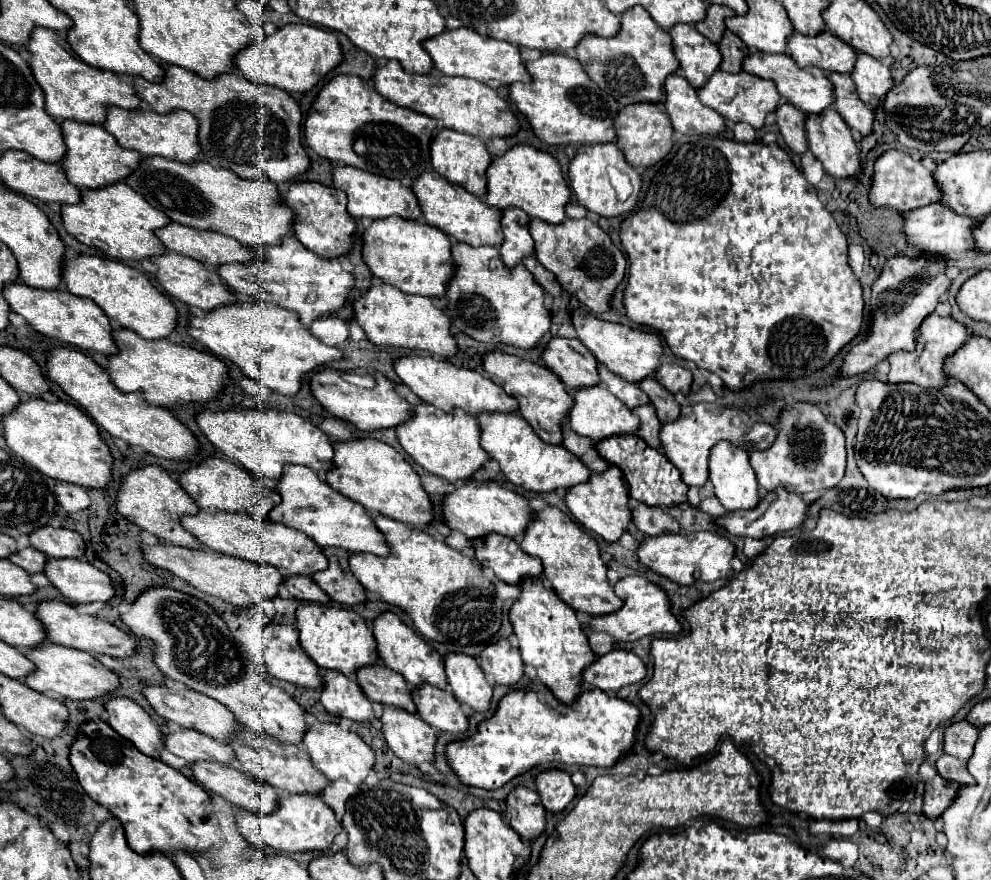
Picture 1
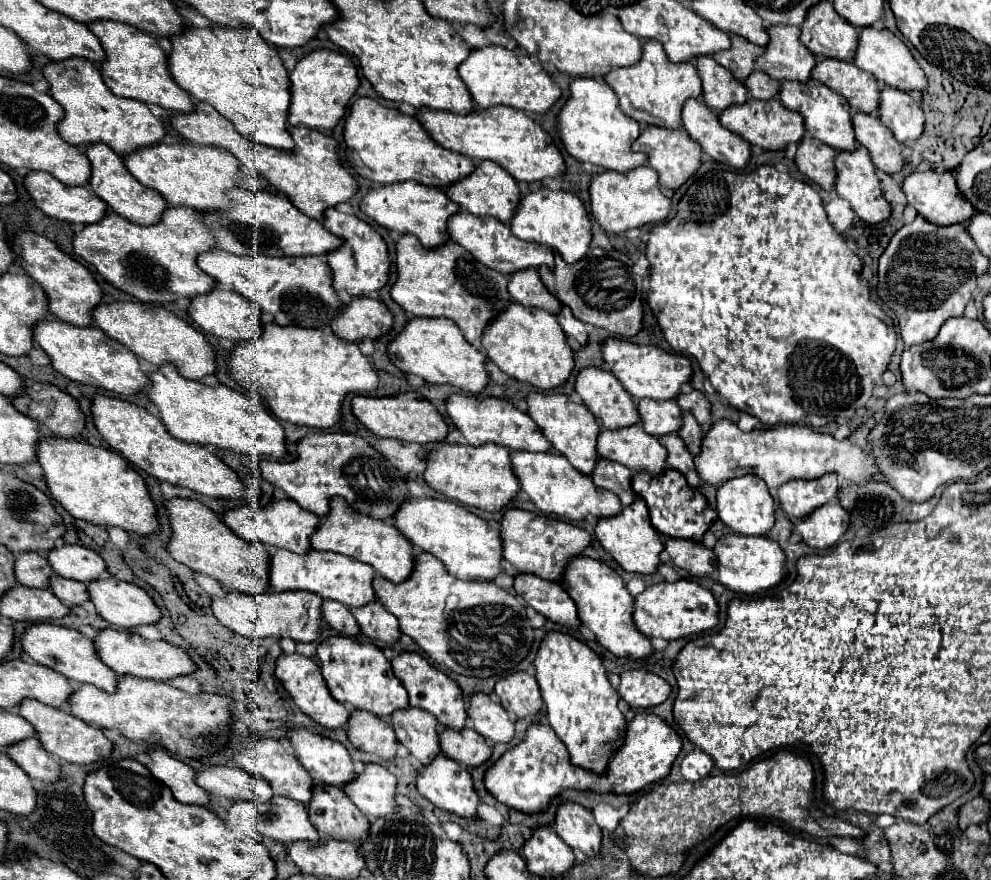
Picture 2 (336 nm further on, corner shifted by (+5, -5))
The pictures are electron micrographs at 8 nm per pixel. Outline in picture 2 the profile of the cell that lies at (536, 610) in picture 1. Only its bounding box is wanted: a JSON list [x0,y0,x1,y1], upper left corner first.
[535,632,627,774]

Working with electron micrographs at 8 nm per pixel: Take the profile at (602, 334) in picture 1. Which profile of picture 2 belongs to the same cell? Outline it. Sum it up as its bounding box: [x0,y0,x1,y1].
[603,338,691,400]

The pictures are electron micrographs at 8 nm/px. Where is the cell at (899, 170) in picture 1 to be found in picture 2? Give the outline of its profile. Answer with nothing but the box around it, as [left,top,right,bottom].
[903,172,975,226]

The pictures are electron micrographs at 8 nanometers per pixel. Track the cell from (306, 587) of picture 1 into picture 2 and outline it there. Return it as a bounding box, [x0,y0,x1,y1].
[323,600,359,636]

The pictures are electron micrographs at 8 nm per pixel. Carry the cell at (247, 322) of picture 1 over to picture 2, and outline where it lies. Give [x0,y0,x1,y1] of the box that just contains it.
[229,324,379,430]

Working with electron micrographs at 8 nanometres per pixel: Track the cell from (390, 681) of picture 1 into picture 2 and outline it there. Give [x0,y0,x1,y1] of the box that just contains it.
[393,708,441,766]

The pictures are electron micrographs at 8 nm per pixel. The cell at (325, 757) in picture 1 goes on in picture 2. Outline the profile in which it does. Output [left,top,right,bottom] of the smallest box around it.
[345,764,399,820]

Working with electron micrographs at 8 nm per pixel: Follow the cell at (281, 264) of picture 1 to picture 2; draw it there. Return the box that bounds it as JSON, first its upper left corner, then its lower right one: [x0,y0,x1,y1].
[331,298,393,342]

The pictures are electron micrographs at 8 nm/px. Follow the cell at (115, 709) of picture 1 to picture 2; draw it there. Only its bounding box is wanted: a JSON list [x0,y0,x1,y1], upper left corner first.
[147,748,211,806]

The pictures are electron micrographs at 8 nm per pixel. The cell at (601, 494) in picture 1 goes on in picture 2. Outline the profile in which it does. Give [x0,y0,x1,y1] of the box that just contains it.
[595,498,663,576]

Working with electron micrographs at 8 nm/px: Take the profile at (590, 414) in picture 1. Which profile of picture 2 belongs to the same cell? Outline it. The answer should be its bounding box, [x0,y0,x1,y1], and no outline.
[597,426,667,476]

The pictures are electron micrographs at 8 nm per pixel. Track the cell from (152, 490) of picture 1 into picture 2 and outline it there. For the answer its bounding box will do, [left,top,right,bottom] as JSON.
[165,498,271,596]

